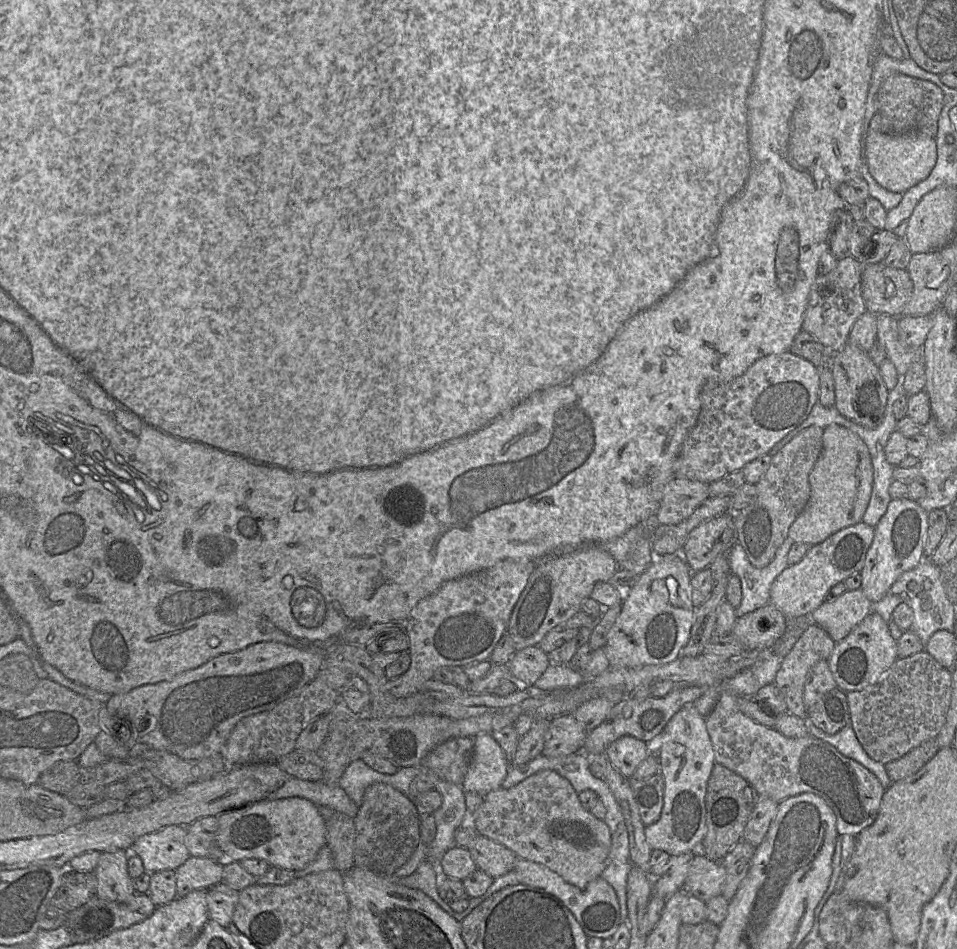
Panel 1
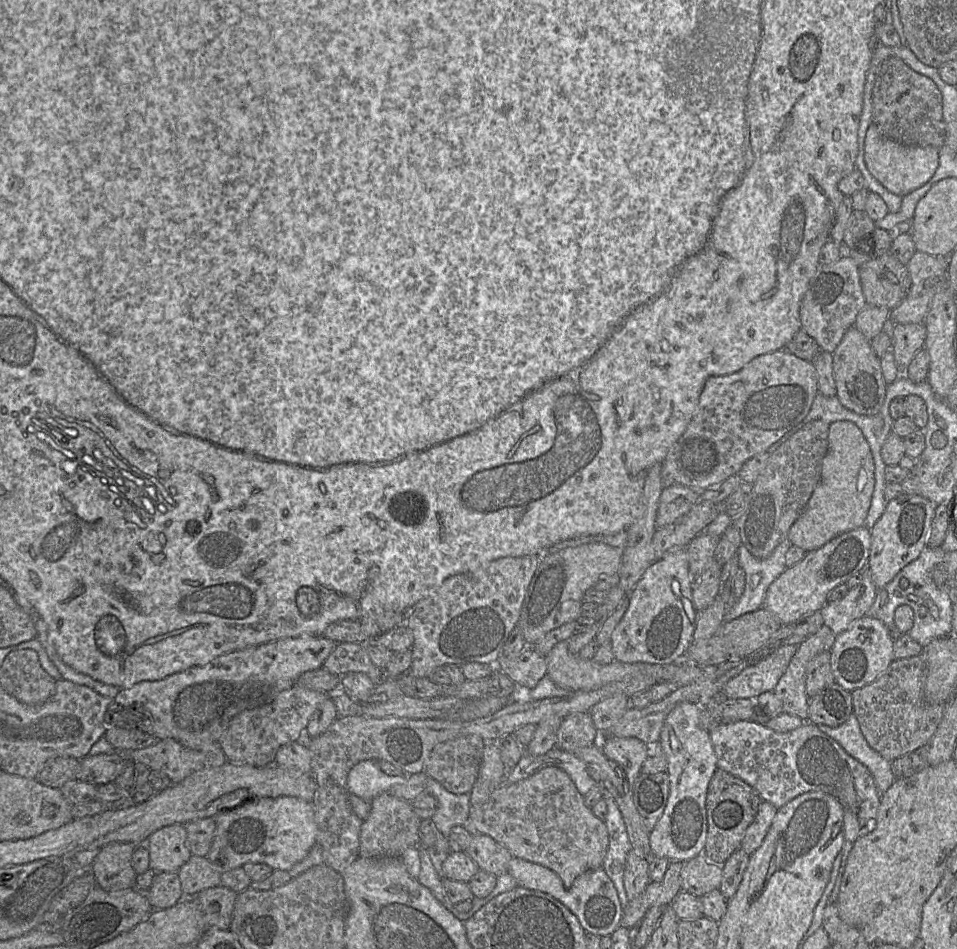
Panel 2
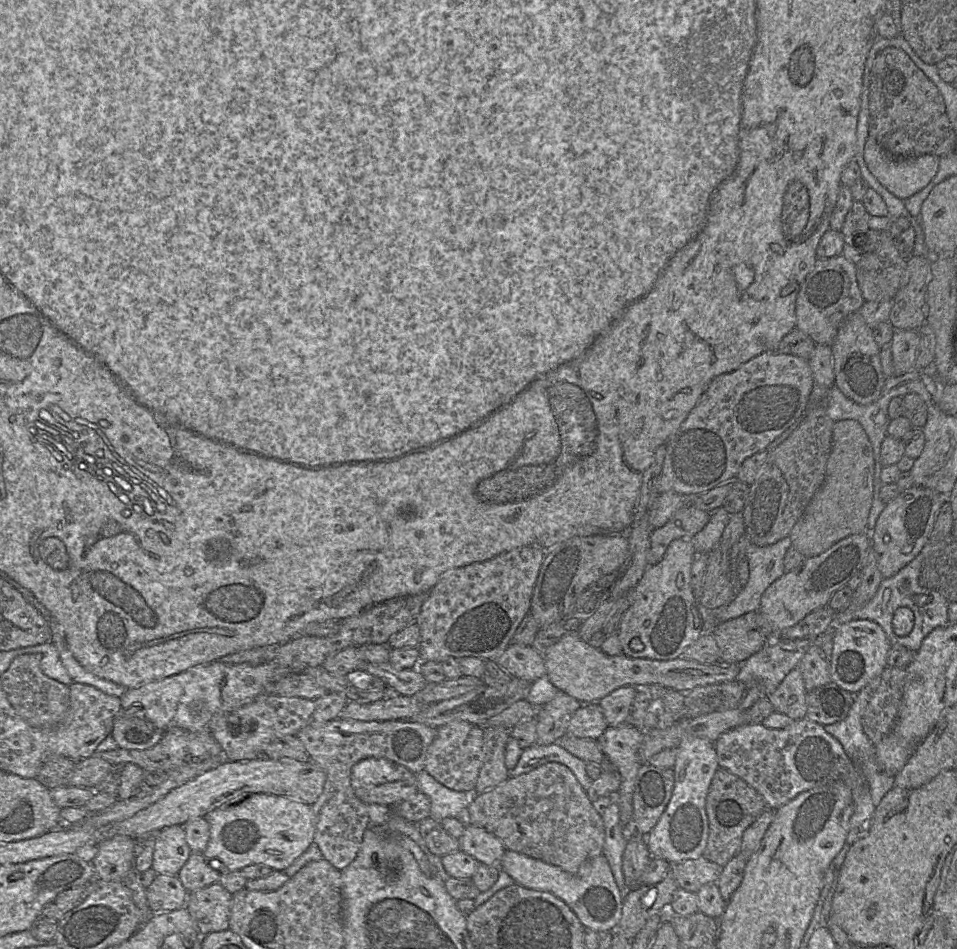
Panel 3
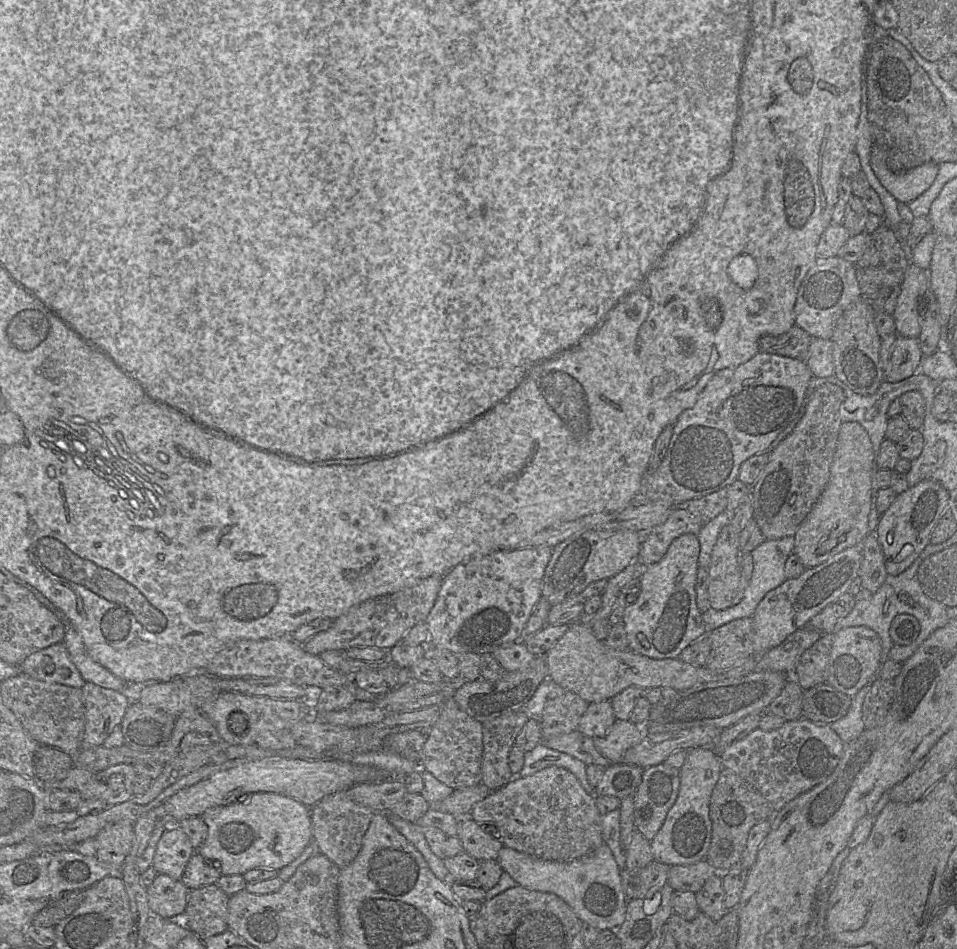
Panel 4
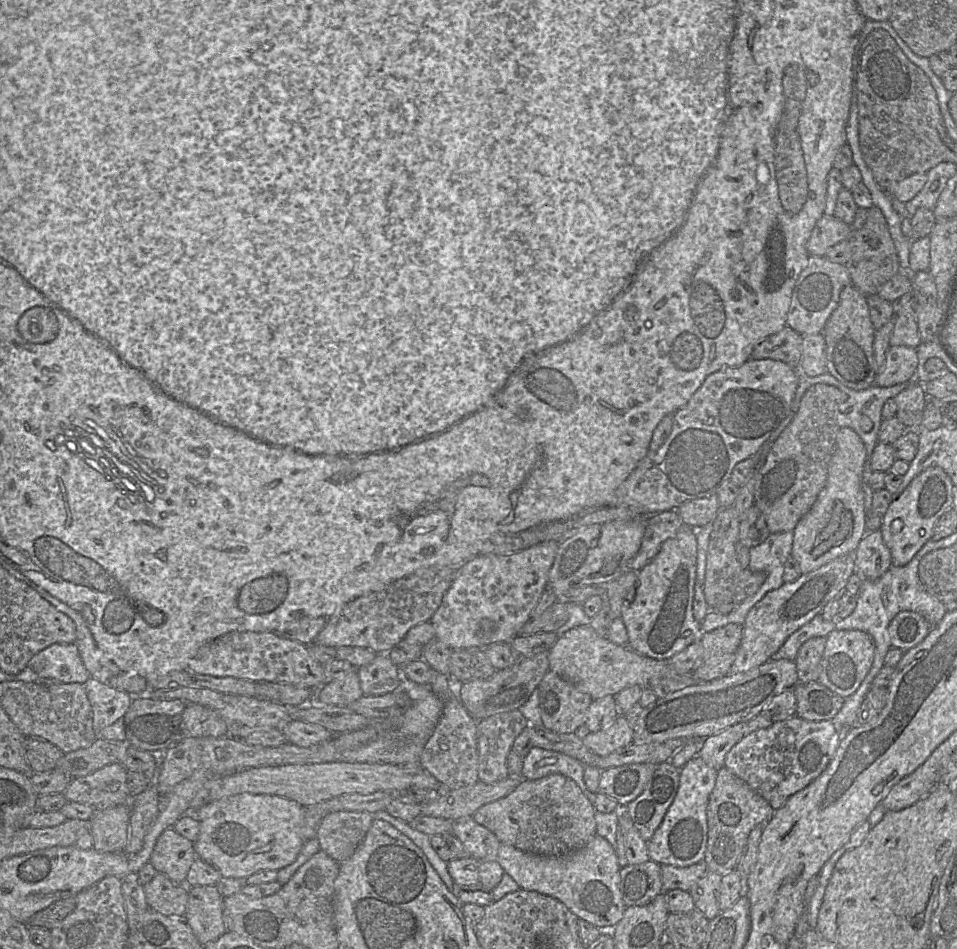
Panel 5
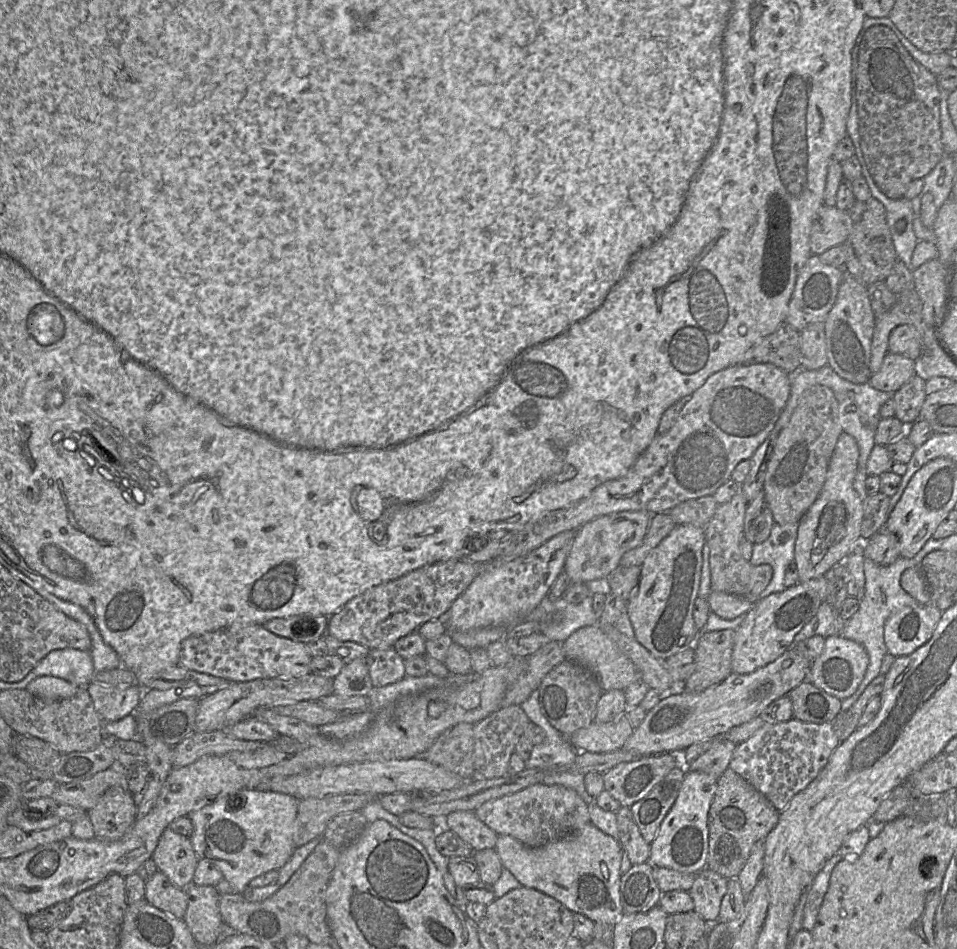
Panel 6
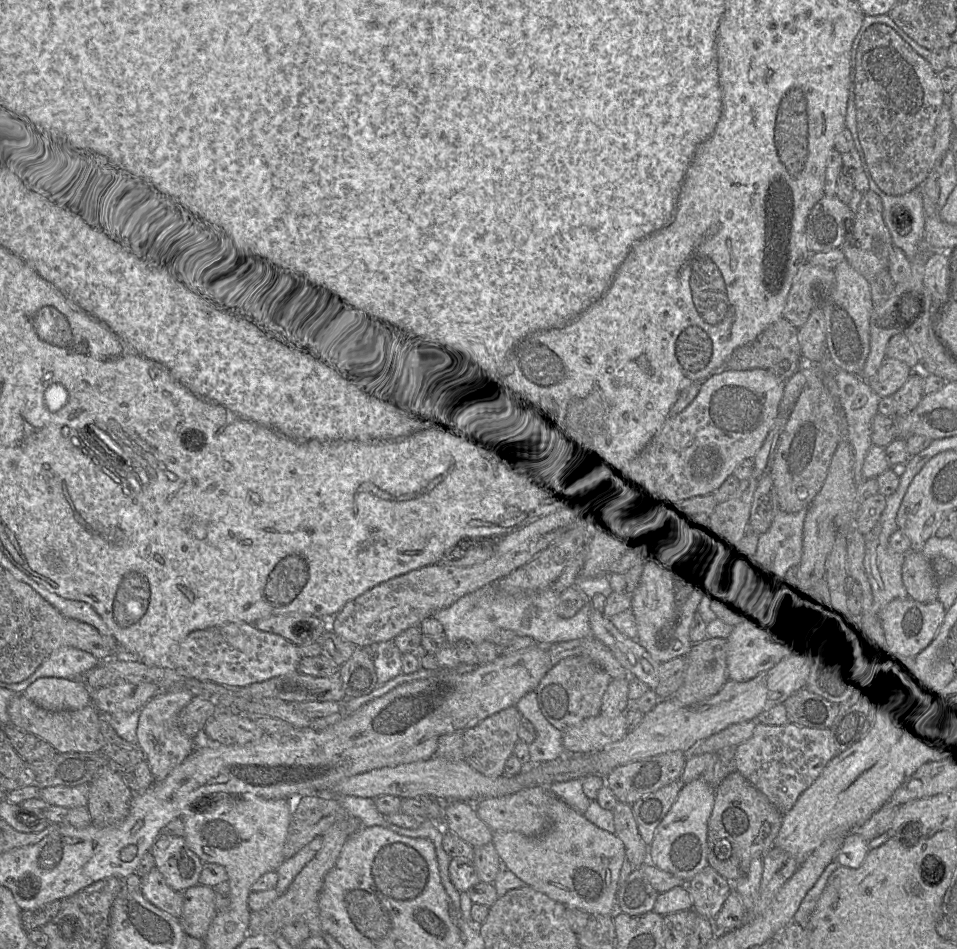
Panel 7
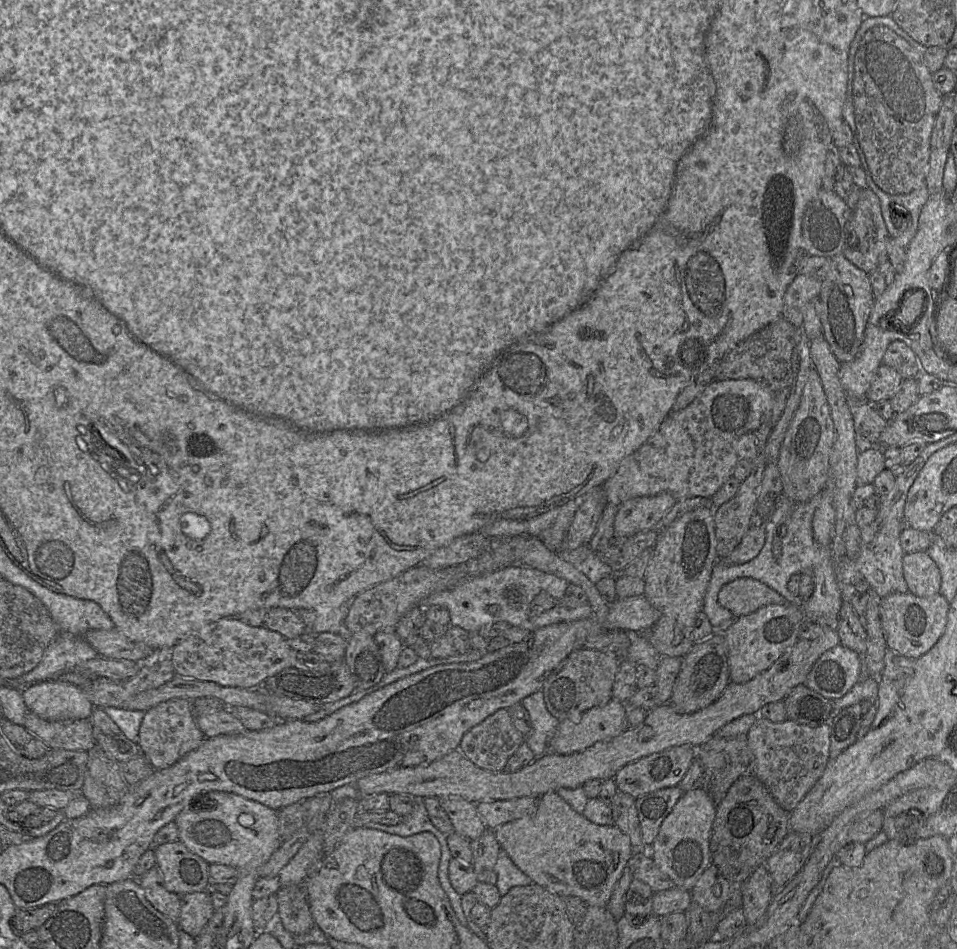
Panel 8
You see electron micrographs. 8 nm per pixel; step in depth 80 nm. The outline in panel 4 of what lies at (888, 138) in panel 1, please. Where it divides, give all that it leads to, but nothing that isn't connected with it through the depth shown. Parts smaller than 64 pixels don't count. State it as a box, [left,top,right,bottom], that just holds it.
[871,163,939,203]

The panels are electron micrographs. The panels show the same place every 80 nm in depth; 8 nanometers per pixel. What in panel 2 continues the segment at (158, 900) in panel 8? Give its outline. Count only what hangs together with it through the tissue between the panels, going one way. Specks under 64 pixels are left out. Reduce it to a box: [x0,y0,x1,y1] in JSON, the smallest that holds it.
[145,872,185,910]

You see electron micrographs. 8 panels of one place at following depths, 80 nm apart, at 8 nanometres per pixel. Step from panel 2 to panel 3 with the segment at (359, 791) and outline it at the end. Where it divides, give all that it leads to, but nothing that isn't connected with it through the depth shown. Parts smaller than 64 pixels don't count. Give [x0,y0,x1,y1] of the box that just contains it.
[352,758,402,788]

